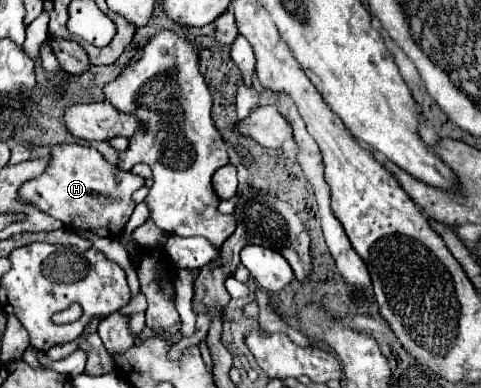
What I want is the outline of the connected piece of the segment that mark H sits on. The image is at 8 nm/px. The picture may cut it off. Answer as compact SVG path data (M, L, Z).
M60 143L52 145L48 155L50 161L46 171L26 181L20 189L20 197L62 221L66 227L88 229L100 237L108 237L108 231L118 235L134 211L132 193L144 185L144 179L110 165L94 147L88 145Z

